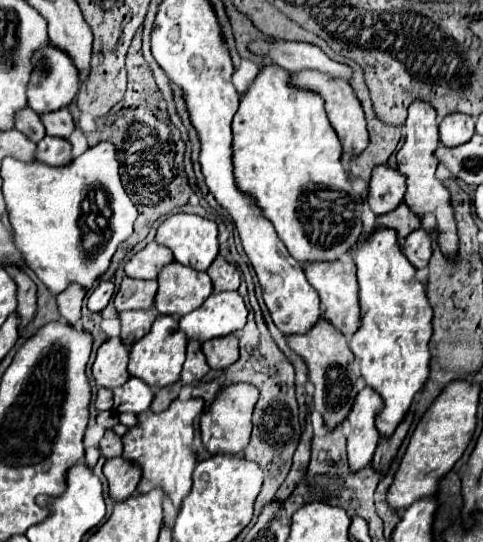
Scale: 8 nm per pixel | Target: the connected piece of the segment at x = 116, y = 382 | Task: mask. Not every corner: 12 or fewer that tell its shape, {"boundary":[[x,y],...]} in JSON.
{"boundary":[[120,338],[98,348],[92,378],[118,388],[130,378],[128,348]]}

